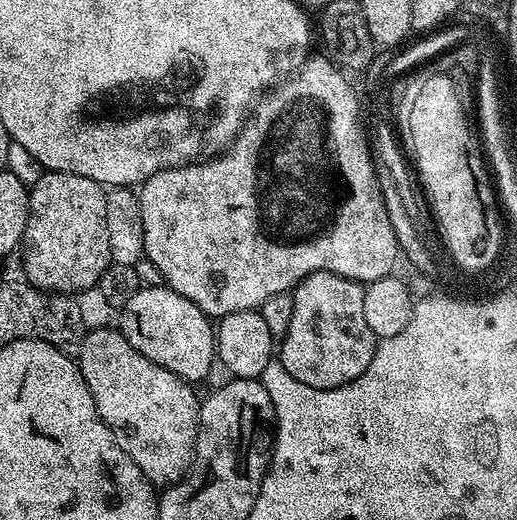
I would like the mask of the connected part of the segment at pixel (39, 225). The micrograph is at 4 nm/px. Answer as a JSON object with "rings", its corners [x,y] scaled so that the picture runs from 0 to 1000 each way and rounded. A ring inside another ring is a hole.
{"rings":[[[79,331],[77,340],[58,358],[54,375],[54,435],[46,438],[46,525],[54,546],[68,548],[97,563],[176,560],[182,544],[217,508],[213,458],[205,444],[205,363],[166,337],[141,333]]]}

